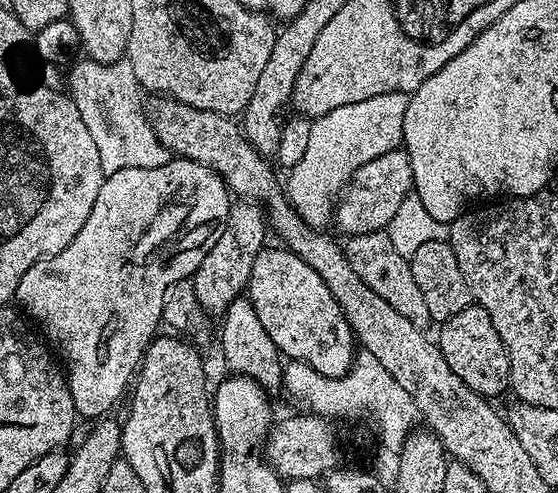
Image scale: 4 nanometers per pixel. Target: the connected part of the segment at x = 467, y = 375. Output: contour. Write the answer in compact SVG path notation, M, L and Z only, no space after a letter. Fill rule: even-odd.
M476 304L463 308L463 312L455 312L455 316L440 323L441 338L439 345L447 364L451 364L451 372L467 384L475 393L483 398L497 400L504 390L510 389L509 384L509 357L507 348L495 332L495 324L491 324L491 316Z

